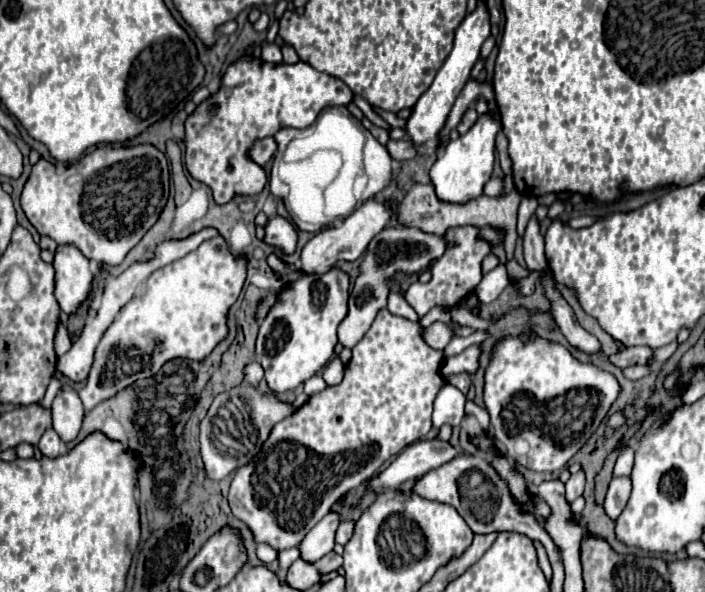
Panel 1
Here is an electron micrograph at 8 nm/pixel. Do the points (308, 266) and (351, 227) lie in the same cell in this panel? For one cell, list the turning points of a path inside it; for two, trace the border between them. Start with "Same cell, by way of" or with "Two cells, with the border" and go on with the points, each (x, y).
Same cell, by way of (326, 263), (333, 254)

